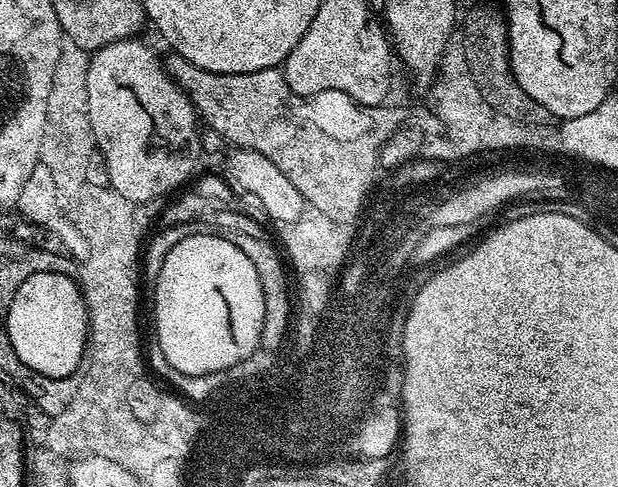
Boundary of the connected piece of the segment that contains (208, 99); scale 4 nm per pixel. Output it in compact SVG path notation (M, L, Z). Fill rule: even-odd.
M174 52L168 53L168 58L165 58L167 67L167 75L179 85L185 92L185 96L195 105L195 113L205 123L209 129L215 129L221 134L227 144L241 150L252 150L253 152L261 152L261 156L266 156L268 160L273 160L273 164L277 164L277 168L281 168L281 172L285 172L285 180L295 182L303 190L304 203L312 211L323 214L324 217L330 220L333 224L339 222L353 223L364 213L366 200L363 199L363 191L367 190L368 183L371 180L372 170L379 169L379 153L385 144L385 140L389 140L389 136L393 136L393 132L397 132L401 126L415 126L418 130L430 132L440 129L438 116L430 109L422 110L419 106L391 106L392 104L384 104L381 106L362 107L355 102L345 92L337 92L336 90L326 90L320 94L312 94L304 96L293 92L293 88L289 88L287 77L283 74L282 69L272 68L270 70L258 70L257 72L241 72L240 74L218 74L217 72L209 72L205 68L197 68L197 64L193 64L189 60L185 60L185 56Z

